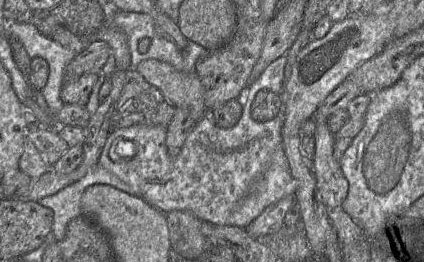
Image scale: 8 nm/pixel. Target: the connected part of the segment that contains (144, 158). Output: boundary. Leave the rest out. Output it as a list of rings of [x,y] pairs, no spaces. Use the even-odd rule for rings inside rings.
[[[284,54],[273,61],[256,81],[246,86],[242,94],[242,115],[235,126],[231,128],[218,127],[211,114],[207,113],[197,121],[193,130],[187,136],[180,153],[175,157],[168,153],[166,146],[167,127],[165,126],[133,125],[116,129],[109,133],[100,153],[98,165],[128,184],[135,191],[135,196],[141,197],[165,214],[174,210],[187,211],[198,219],[212,224],[246,228],[269,205],[286,195],[295,194],[296,191],[296,182],[291,175],[283,147],[283,113],[278,112],[275,118],[266,122],[255,121],[251,116],[252,103],[260,90],[270,90],[276,94],[282,93],[286,62],[287,56]],[[118,138],[134,142],[136,154],[129,158],[113,161],[109,156],[109,151],[112,143]]]

